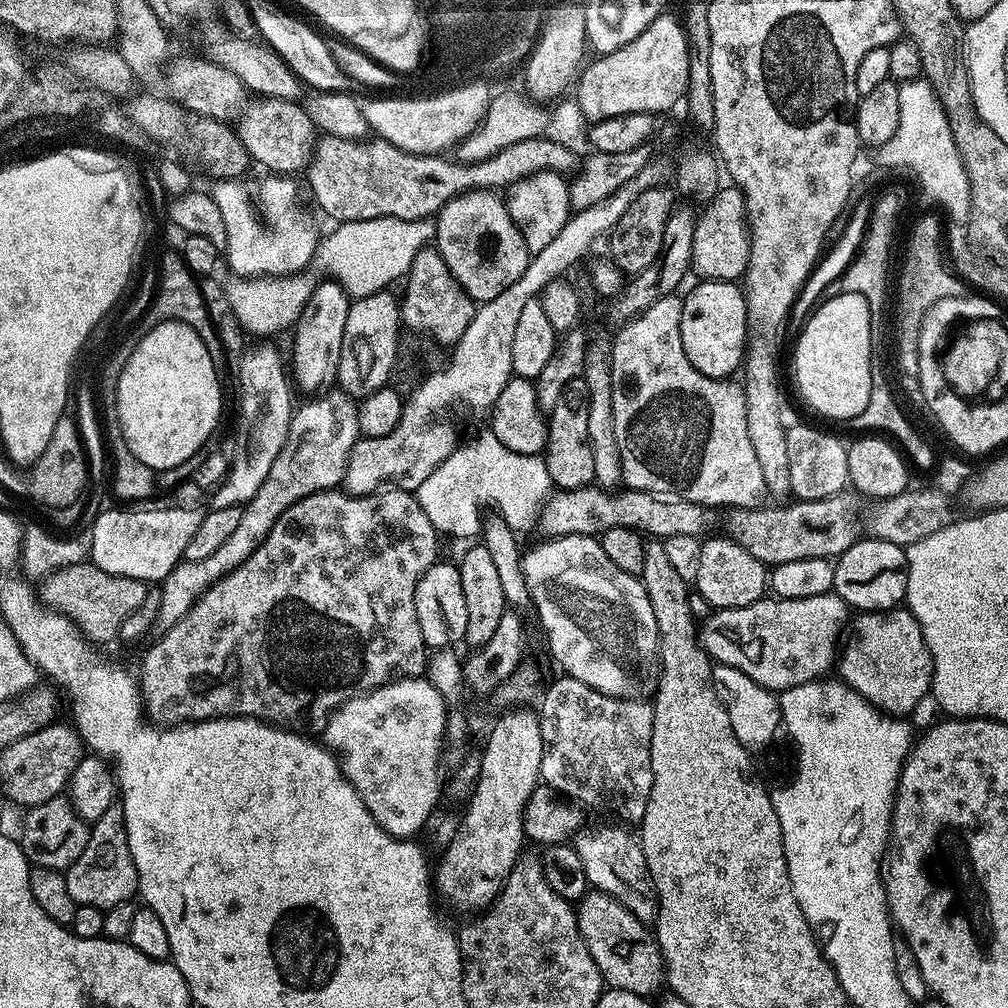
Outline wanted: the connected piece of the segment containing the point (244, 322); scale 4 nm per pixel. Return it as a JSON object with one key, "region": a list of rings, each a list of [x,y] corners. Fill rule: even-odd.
{"region":[[[308,274],[249,276],[227,281],[230,310],[234,310],[234,318],[238,318],[245,333],[252,335],[253,332],[260,336],[256,338],[266,338],[270,332],[280,332],[283,328],[291,329],[302,314],[314,287],[314,280],[306,275]]]}

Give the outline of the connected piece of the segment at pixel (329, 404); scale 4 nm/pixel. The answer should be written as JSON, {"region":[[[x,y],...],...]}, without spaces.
{"region":[[[332,390],[317,395],[309,404],[304,404],[292,413],[290,430],[266,482],[258,486],[258,494],[243,505],[244,513],[234,534],[210,554],[210,558],[184,560],[159,585],[162,590],[162,606],[158,606],[158,618],[155,627],[161,633],[169,632],[185,614],[196,605],[201,594],[226,574],[233,572],[246,558],[258,550],[258,546],[274,530],[274,522],[302,498],[315,492],[327,492],[335,489],[343,481],[344,470],[350,450],[361,439],[358,430],[357,401],[342,391]]]}

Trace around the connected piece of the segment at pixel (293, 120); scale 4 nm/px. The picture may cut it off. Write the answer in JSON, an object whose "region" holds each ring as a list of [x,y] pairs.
{"region":[[[278,98],[253,99],[243,105],[239,113],[240,125],[235,125],[235,132],[240,135],[242,146],[246,146],[249,157],[260,164],[265,164],[272,174],[288,174],[305,167],[311,159],[314,147],[314,129],[306,110],[295,100]]]}

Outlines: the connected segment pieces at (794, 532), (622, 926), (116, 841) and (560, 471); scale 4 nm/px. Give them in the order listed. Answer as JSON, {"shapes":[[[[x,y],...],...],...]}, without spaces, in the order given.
{"shapes":[[[[840,496],[821,500],[796,500],[789,508],[728,508],[723,535],[765,566],[798,562],[802,558],[839,558],[857,539],[852,516]]],[[[589,890],[575,905],[578,930],[590,950],[590,958],[600,971],[600,979],[608,988],[626,990],[630,994],[648,998],[662,988],[662,957],[653,929],[643,924],[626,906],[605,892]]],[[[114,802],[102,818],[91,821],[90,827],[92,833],[86,842],[86,850],[82,850],[82,854],[78,854],[76,861],[66,870],[66,886],[70,890],[70,898],[74,898],[77,905],[107,910],[118,906],[118,902],[132,900],[140,886],[128,845],[123,803]]],[[[570,386],[562,390],[554,410],[547,413],[546,419],[548,443],[542,457],[549,468],[551,483],[560,490],[589,487],[595,481],[596,475],[594,474],[594,454],[590,446],[588,389],[583,386]]]]}

